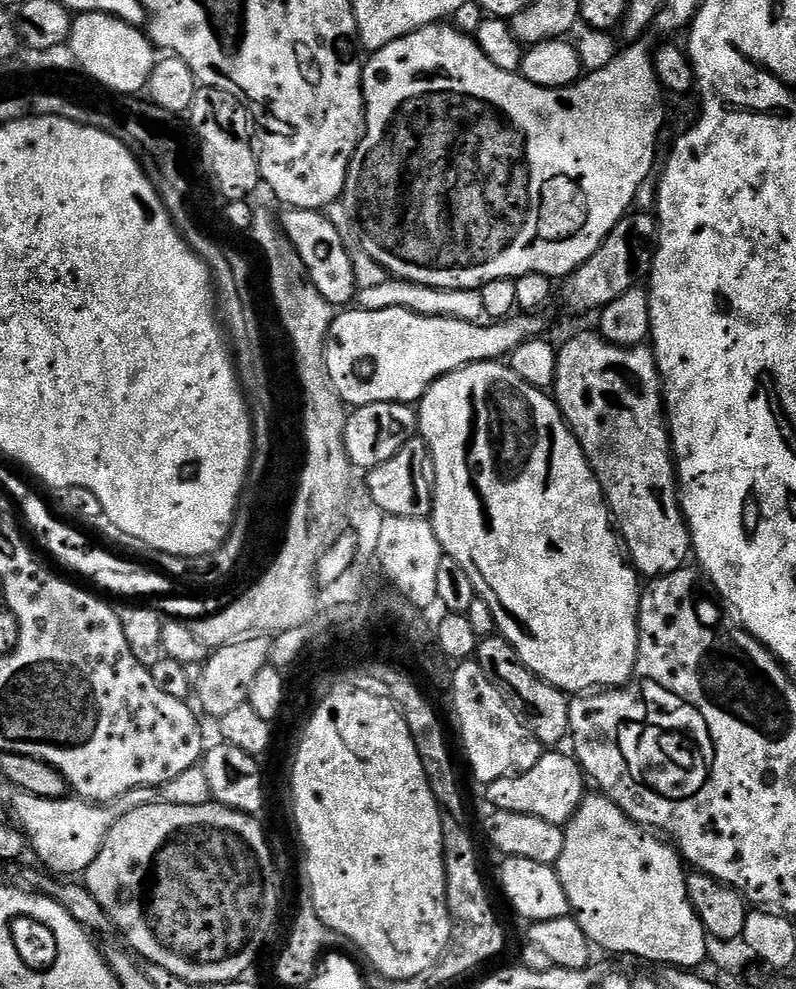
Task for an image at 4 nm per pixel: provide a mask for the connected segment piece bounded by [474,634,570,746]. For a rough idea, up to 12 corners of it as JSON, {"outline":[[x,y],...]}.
{"outline":[[510,641],[474,657],[545,746],[569,739],[569,693],[525,666]]}

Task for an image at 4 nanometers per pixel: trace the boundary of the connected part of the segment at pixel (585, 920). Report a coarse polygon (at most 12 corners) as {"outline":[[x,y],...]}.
{"outline":[[585,795],[554,865],[597,949],[696,970],[667,839]]}

